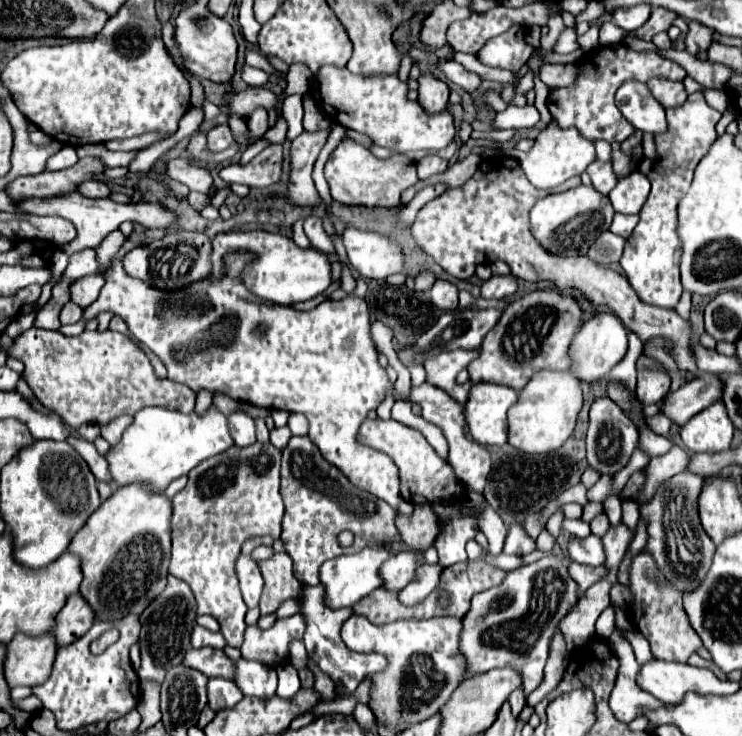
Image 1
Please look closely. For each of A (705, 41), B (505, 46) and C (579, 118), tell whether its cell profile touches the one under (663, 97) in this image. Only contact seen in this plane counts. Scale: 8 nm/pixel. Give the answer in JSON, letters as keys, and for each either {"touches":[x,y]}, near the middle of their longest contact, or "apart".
{"A":"apart","B":"apart","C":{"touches":[664,79]}}

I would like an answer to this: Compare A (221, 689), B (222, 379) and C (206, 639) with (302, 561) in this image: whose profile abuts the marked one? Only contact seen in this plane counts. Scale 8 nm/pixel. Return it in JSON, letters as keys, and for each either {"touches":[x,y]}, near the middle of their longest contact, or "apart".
{"A":"apart","B":{"touches":[348,477]},"C":"apart"}

